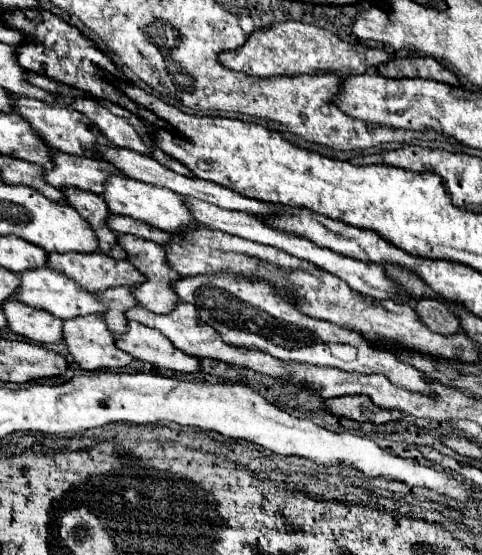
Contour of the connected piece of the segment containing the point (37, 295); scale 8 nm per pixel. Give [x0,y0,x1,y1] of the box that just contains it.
[16,266,104,320]

